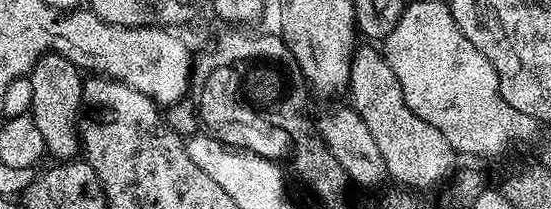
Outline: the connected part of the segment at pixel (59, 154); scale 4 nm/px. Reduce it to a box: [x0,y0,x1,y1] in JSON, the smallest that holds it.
[28,52,84,161]

